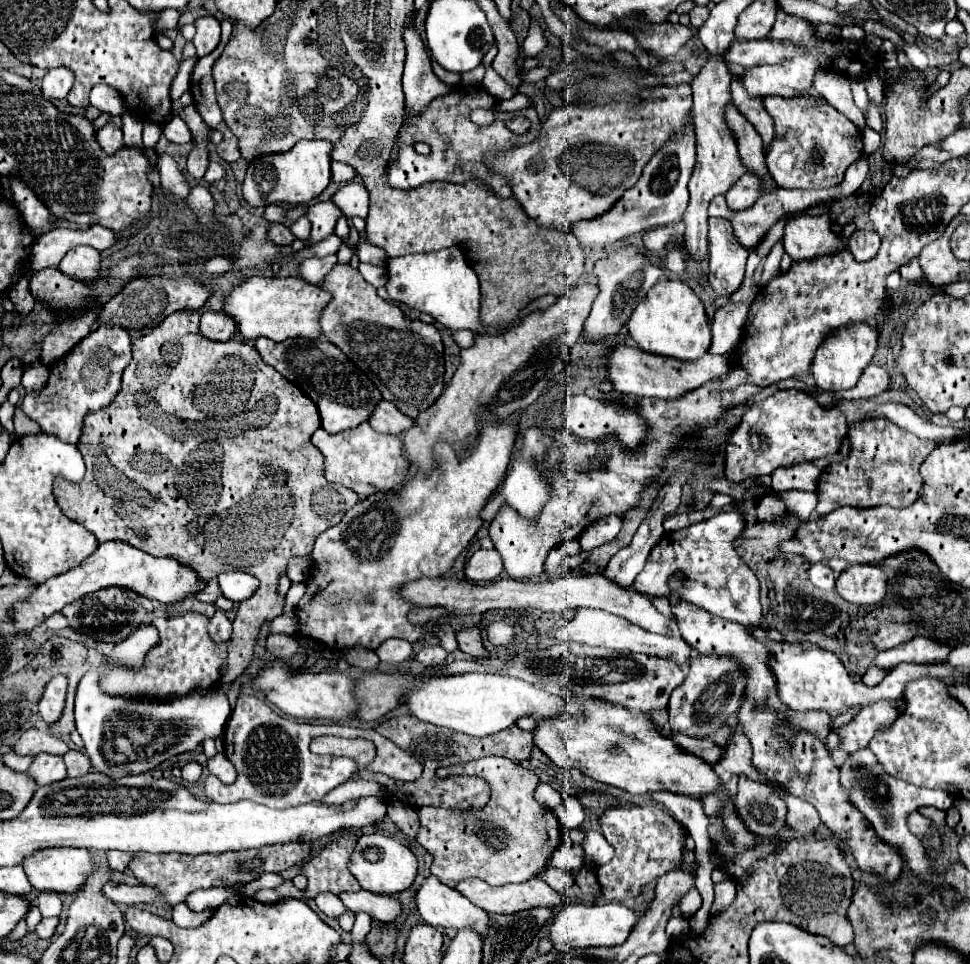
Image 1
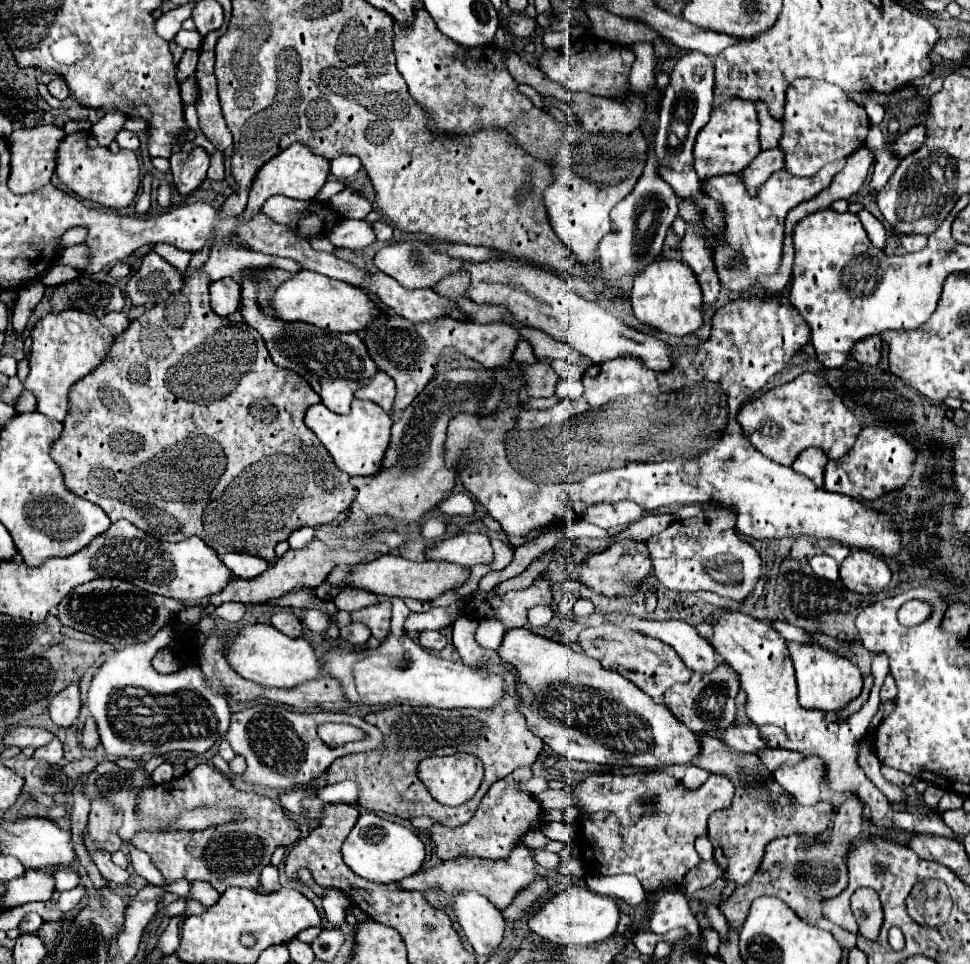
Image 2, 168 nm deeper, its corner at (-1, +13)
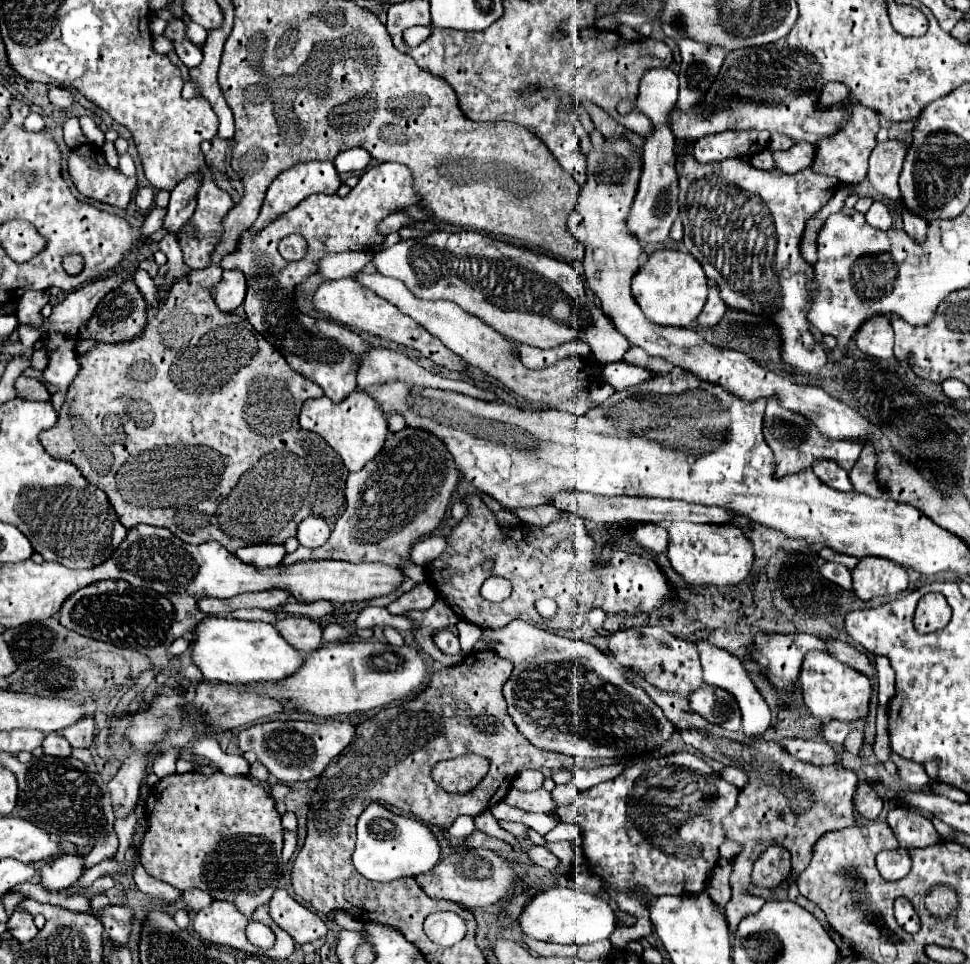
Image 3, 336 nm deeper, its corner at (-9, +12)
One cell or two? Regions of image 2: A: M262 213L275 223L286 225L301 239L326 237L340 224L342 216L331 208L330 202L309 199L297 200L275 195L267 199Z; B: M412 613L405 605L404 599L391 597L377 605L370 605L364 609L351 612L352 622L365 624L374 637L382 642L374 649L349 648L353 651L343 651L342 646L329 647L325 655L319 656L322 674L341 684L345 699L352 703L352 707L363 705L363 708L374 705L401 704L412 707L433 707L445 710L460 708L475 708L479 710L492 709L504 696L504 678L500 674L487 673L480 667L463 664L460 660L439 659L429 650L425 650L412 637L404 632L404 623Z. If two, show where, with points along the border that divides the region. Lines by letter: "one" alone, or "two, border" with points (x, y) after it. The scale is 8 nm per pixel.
A: one
B: two, border (390, 598), (389, 632), (381, 640)

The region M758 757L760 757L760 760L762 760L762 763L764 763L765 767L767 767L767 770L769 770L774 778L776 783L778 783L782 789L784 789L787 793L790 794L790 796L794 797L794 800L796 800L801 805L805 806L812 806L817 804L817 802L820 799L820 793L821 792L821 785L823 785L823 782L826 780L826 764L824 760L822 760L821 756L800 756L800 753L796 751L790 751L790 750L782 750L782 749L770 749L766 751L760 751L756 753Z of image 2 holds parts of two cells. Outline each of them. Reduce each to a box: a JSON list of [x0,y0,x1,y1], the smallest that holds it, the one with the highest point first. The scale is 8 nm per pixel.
[[756,749,800,774],[773,756,826,806]]

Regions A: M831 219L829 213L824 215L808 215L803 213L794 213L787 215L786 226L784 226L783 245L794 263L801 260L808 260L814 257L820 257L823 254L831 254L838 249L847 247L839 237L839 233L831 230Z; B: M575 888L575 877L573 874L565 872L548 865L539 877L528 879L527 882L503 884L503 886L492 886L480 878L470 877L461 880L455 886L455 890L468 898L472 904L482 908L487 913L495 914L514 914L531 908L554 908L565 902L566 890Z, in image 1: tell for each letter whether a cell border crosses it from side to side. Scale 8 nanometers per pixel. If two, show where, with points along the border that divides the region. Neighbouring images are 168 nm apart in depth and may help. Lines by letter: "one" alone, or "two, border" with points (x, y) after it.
A: one
B: two, border (538, 877), (558, 892), (564, 894)

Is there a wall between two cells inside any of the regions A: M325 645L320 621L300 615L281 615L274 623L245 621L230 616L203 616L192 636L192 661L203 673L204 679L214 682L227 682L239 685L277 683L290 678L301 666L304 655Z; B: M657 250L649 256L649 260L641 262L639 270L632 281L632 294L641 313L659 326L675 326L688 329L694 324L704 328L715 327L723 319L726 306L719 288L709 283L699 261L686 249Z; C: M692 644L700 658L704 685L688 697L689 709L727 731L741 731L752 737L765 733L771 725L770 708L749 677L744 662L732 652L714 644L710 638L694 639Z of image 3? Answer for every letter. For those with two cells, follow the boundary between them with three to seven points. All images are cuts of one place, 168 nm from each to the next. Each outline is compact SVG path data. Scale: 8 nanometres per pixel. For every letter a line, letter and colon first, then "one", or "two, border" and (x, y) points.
A: two, border (274, 623), (273, 625), (278, 633), (304, 654)
B: two, border (709, 283), (706, 301), (695, 323)
C: two, border (704, 683), (726, 689), (734, 697), (740, 709), (741, 730)

